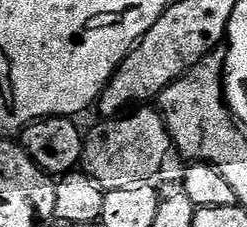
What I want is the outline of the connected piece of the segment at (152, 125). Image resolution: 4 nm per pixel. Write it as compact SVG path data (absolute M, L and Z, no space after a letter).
M157 110L138 111L127 119L122 118L102 121L99 127L88 131L82 145L81 170L91 175L106 192L149 184L153 175L161 173L170 151L172 155L170 130Z

